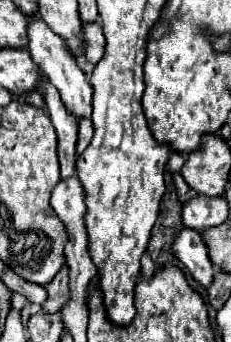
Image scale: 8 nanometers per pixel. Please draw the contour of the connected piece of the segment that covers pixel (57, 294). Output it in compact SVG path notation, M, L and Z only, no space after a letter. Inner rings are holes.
M64 264L62 270L56 274L56 278L46 286L48 300L44 302L46 312L58 312L64 302L68 302L68 266Z

